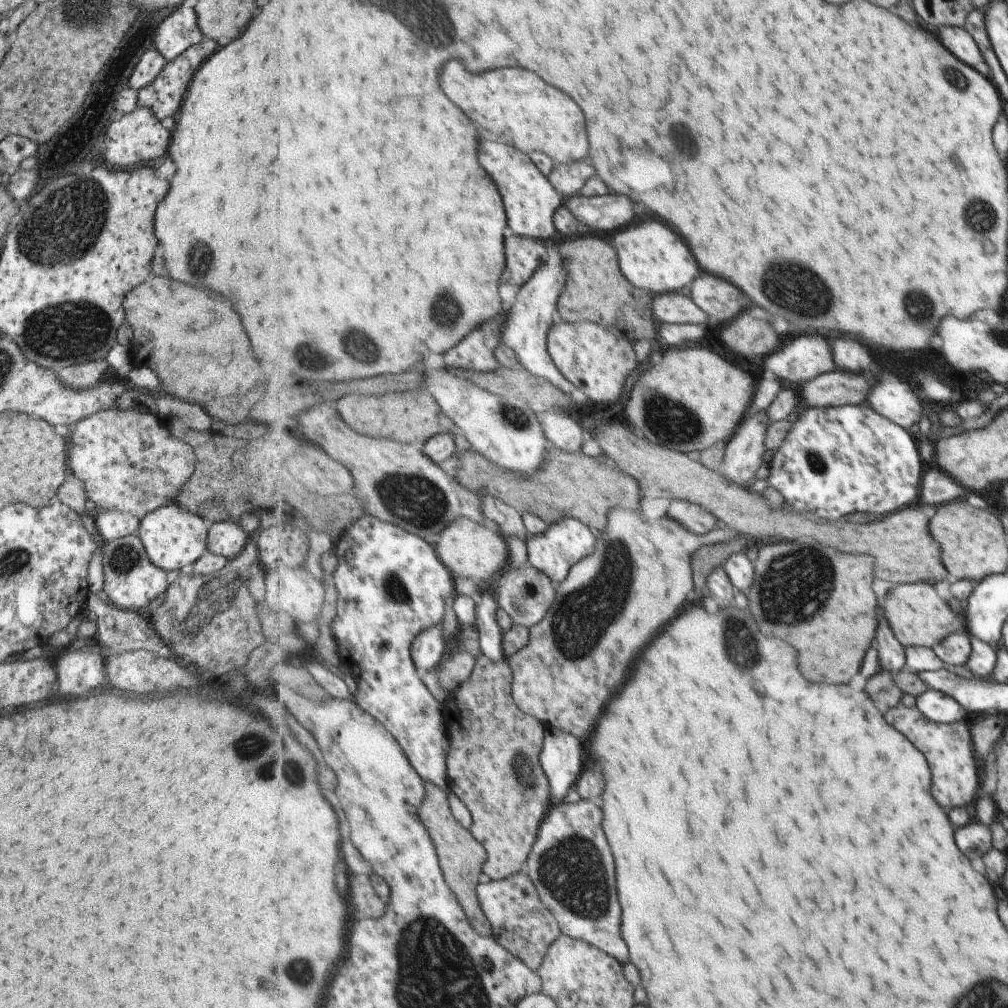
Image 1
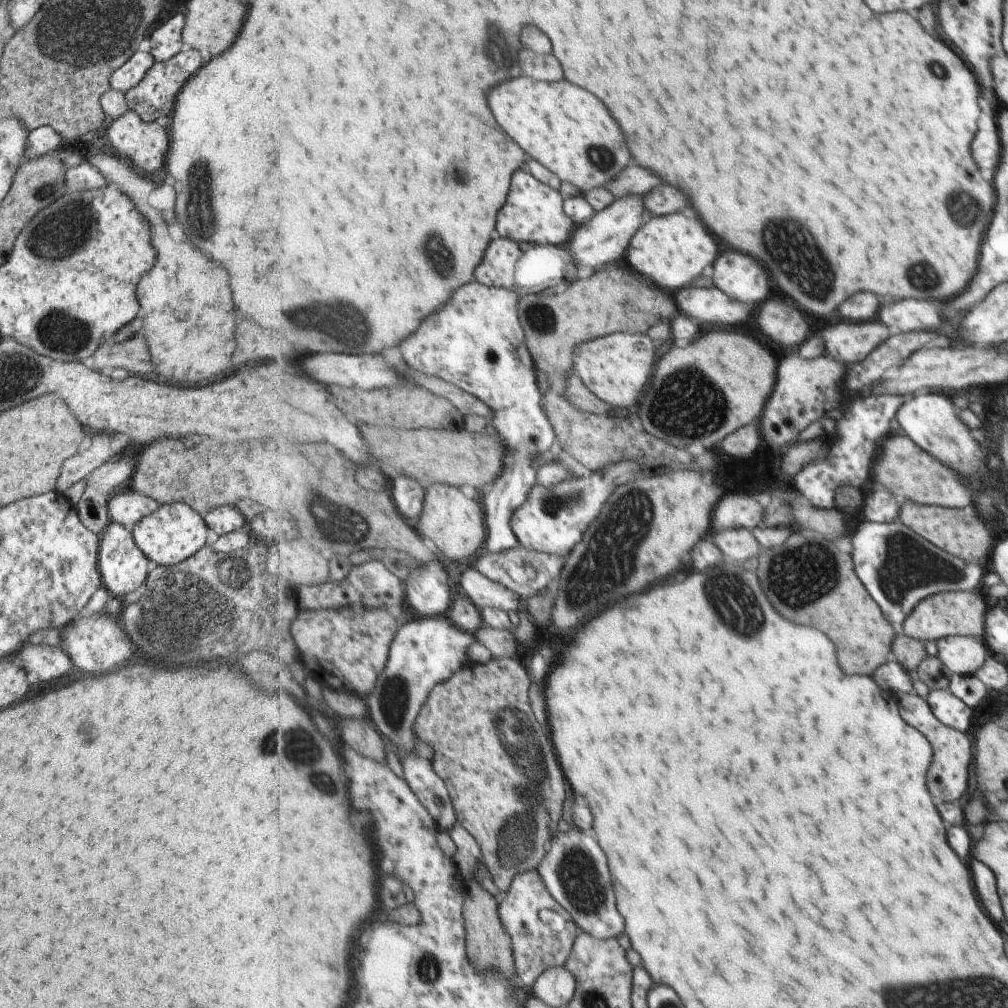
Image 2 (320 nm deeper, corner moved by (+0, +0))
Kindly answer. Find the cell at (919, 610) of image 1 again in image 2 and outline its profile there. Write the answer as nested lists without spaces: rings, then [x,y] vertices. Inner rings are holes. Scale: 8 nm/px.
[[[965,591],[942,592],[921,601],[914,612],[906,618],[903,629],[905,634],[923,642],[937,641],[951,635],[983,637],[983,614],[985,604],[977,594]]]

